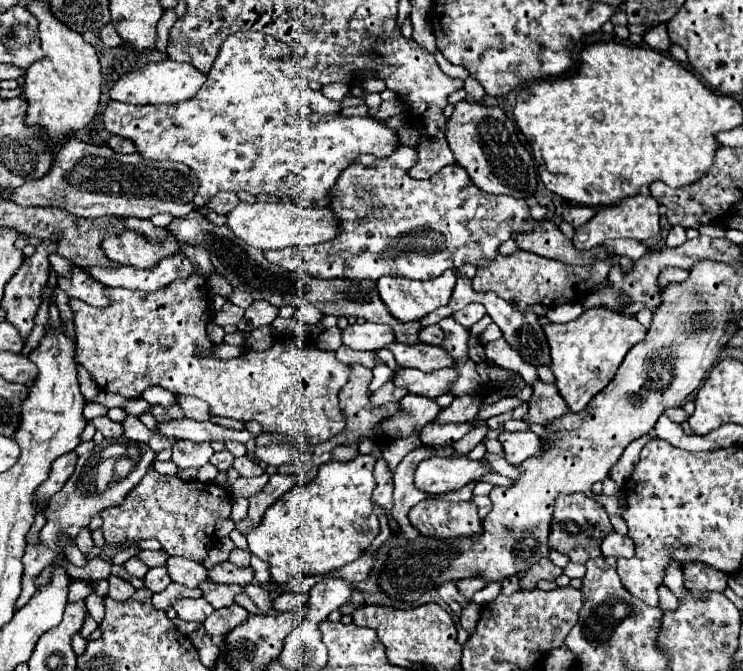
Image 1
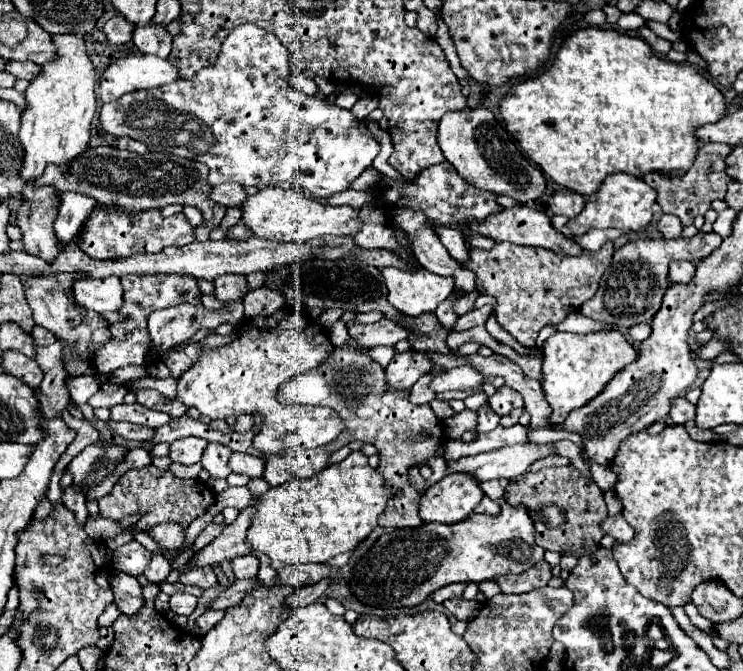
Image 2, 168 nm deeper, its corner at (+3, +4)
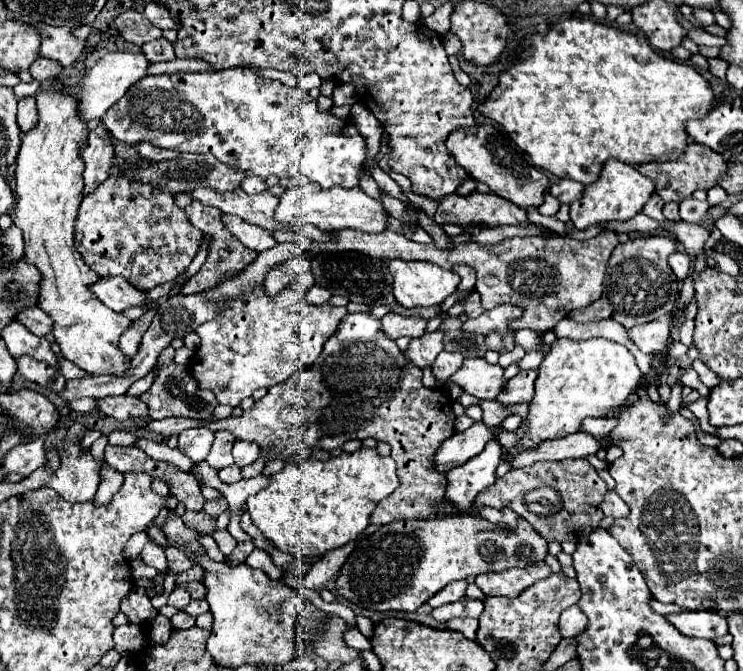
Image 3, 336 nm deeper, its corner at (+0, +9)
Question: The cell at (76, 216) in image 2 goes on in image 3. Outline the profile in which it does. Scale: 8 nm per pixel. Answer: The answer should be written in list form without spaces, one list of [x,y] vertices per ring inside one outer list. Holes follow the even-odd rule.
[[[101,123],[93,125],[89,139],[85,143],[85,147],[81,145],[81,157],[85,161],[85,171],[83,171],[83,197],[93,193],[93,189],[97,185],[101,185],[101,181],[105,181],[105,177],[109,177],[109,169],[113,167],[113,145],[109,139],[109,133]]]

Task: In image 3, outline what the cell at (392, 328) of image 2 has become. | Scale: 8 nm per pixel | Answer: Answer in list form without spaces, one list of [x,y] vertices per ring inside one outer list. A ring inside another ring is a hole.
[[[387,313],[381,319],[381,325],[387,337],[399,339],[399,337],[421,337],[425,333],[427,321],[419,317],[401,317],[395,313]]]

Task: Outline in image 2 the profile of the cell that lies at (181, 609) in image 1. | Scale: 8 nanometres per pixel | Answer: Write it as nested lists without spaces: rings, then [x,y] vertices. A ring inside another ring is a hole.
[[[176,594],[170,596],[170,612],[174,614],[182,614],[182,616],[190,616],[198,606],[198,598],[190,596],[190,594]]]

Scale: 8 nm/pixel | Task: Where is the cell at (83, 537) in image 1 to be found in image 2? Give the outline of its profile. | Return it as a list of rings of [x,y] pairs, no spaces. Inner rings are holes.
[[[68,486],[62,490],[62,502],[68,510],[76,514],[76,520],[84,524],[88,520],[88,510],[86,510],[86,490],[80,490],[76,486]]]

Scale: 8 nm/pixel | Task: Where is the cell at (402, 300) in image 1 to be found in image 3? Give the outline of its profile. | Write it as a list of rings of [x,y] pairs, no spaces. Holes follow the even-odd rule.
[[[391,259],[389,271],[393,273],[393,295],[407,309],[441,305],[461,281],[457,273],[427,261]]]

